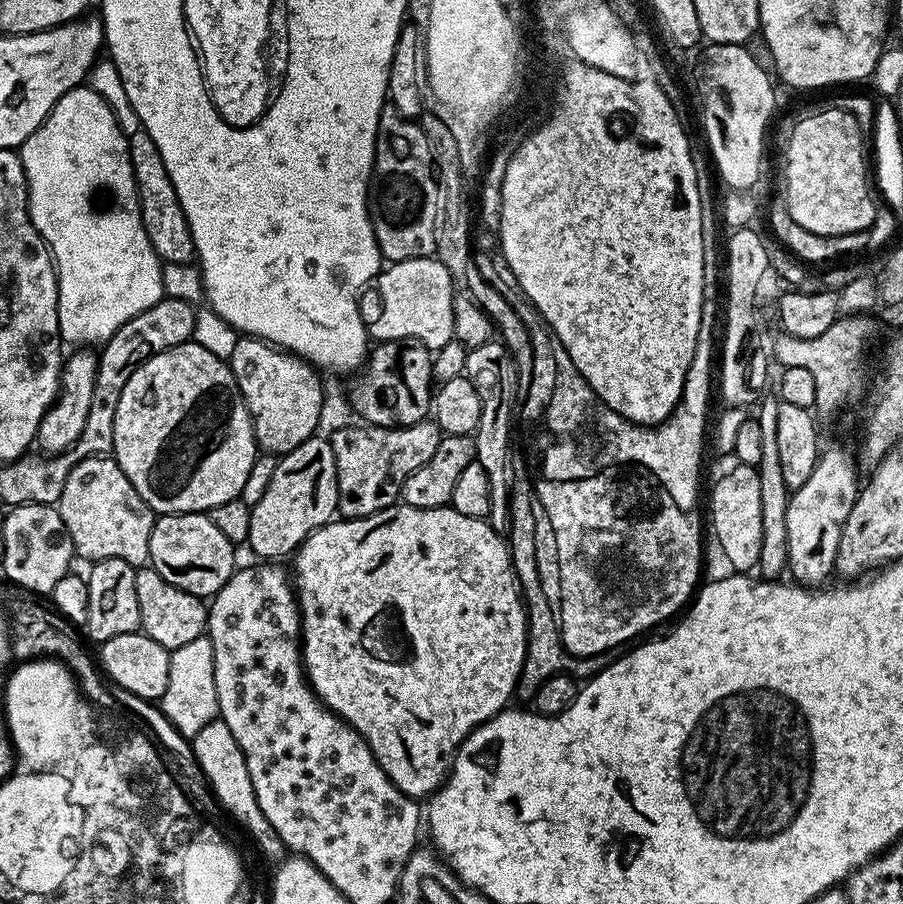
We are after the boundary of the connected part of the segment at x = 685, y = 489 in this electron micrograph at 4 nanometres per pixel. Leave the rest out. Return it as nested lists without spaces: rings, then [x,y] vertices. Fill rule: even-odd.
[[[688,370],[680,402],[662,423],[656,425],[632,423],[615,411],[612,416],[608,416],[608,420],[612,420],[612,436],[592,436],[592,440],[624,440],[624,462],[643,462],[650,466],[664,480],[664,484],[668,485],[668,489],[671,489],[676,501],[696,506],[699,501],[704,432],[711,396],[712,388],[707,384],[704,384],[704,388],[700,388],[700,392],[692,388],[692,371]],[[628,428],[632,428],[632,432],[628,432]]]

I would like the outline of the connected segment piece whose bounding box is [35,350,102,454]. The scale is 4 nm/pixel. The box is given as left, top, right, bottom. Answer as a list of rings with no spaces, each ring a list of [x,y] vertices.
[[[76,350],[72,357],[65,359],[60,374],[60,390],[56,400],[46,410],[42,422],[36,431],[35,443],[40,444],[39,451],[44,454],[55,454],[75,449],[80,435],[85,435],[88,422],[92,419],[92,403],[96,381],[100,375],[101,357],[92,350]]]

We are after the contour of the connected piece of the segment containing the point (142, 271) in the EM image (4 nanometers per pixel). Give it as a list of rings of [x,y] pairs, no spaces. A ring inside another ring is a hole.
[[[77,86],[58,98],[42,126],[18,149],[28,183],[30,218],[40,237],[48,243],[56,266],[58,326],[65,345],[103,345],[130,318],[165,299],[162,261],[151,248],[139,214],[139,194],[128,157],[128,139],[108,103],[92,87]]]

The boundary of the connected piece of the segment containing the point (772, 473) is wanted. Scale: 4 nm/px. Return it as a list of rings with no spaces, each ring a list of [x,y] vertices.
[[[768,394],[761,397],[758,404],[760,412],[756,419],[762,429],[762,462],[757,468],[759,474],[759,486],[761,487],[762,501],[762,554],[758,565],[763,579],[774,580],[780,572],[784,572],[788,560],[788,543],[786,542],[786,510],[788,509],[788,498],[790,489],[785,484],[782,475],[782,464],[778,453],[777,420],[780,400],[777,395]]]

